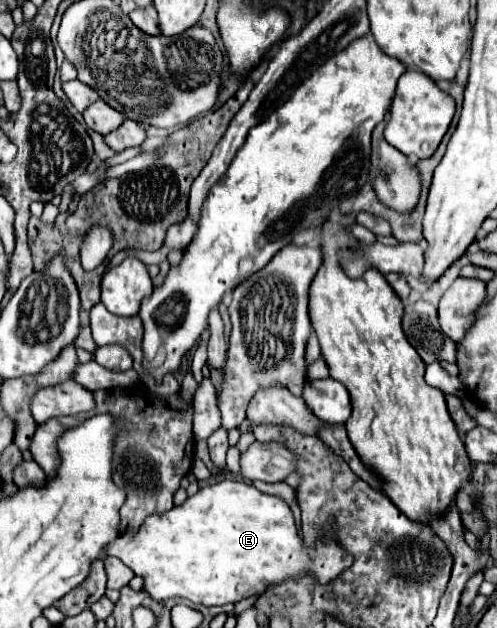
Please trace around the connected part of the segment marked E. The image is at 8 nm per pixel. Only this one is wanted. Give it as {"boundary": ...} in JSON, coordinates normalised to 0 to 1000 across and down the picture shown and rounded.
{"boundary":[[[477,763],[412,772],[392,788],[376,791],[368,804],[352,804],[332,817],[296,823],[276,849],[247,849],[235,861],[227,861],[215,884],[243,890],[276,919],[288,919],[288,941],[296,941],[312,957],[368,951],[392,963],[416,967],[477,960],[493,951],[525,947],[541,932],[565,928],[581,919],[598,922],[610,912],[630,912],[642,928],[662,928],[710,896],[670,858],[650,858],[630,874],[614,871],[577,801]]]}

